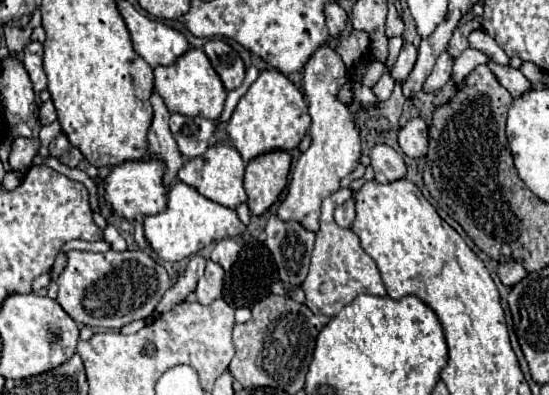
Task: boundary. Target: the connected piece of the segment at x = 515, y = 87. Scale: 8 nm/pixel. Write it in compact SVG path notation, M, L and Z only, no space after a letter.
M489 61L489 67L491 71L495 73L495 77L499 79L499 83L517 99L517 97L523 97L525 93L533 91L533 83L519 71L519 69L513 69L513 67L503 67L503 65L497 65L495 61Z

